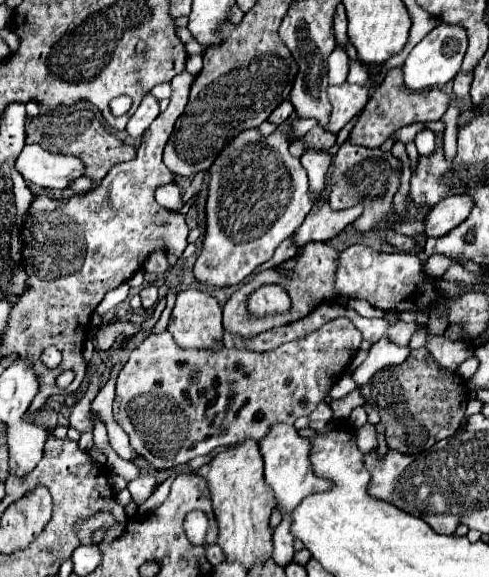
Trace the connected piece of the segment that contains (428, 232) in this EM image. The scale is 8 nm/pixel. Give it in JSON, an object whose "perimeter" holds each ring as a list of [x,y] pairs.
{"perimeter":[[[467,194],[461,196],[449,196],[441,200],[437,206],[433,206],[425,218],[425,236],[437,238],[447,232],[451,232],[455,226],[459,226],[471,210],[473,202]]]}

